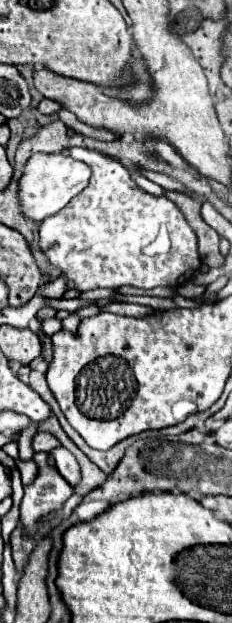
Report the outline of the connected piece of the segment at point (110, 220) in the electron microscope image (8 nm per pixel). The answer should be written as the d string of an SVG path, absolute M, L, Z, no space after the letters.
M72 147L70 157L88 163L92 167L92 179L90 185L80 195L76 195L62 211L40 223L40 247L50 263L56 265L66 275L66 279L74 281L78 291L90 291L98 287L116 289L122 285L144 289L178 287L190 281L200 269L202 259L198 253L196 233L188 225L176 203L170 201L166 195L154 197L142 191L130 179L130 171L120 161L114 161L98 151Z

